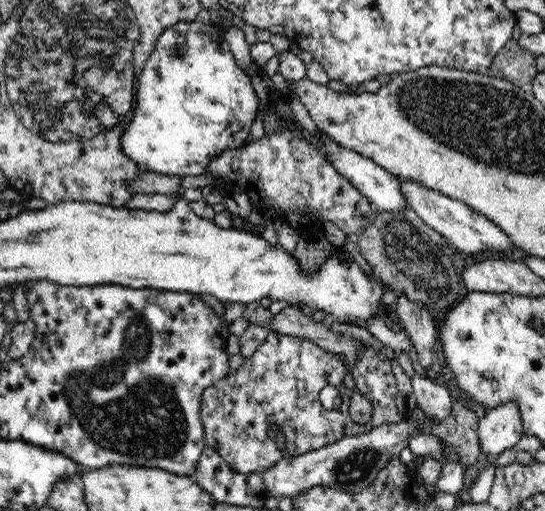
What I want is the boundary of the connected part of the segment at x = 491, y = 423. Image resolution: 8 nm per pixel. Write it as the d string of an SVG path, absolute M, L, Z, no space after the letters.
M513 403L501 405L481 416L477 429L478 451L481 451L484 459L488 457L493 460L505 449L517 445L522 435L517 407Z

